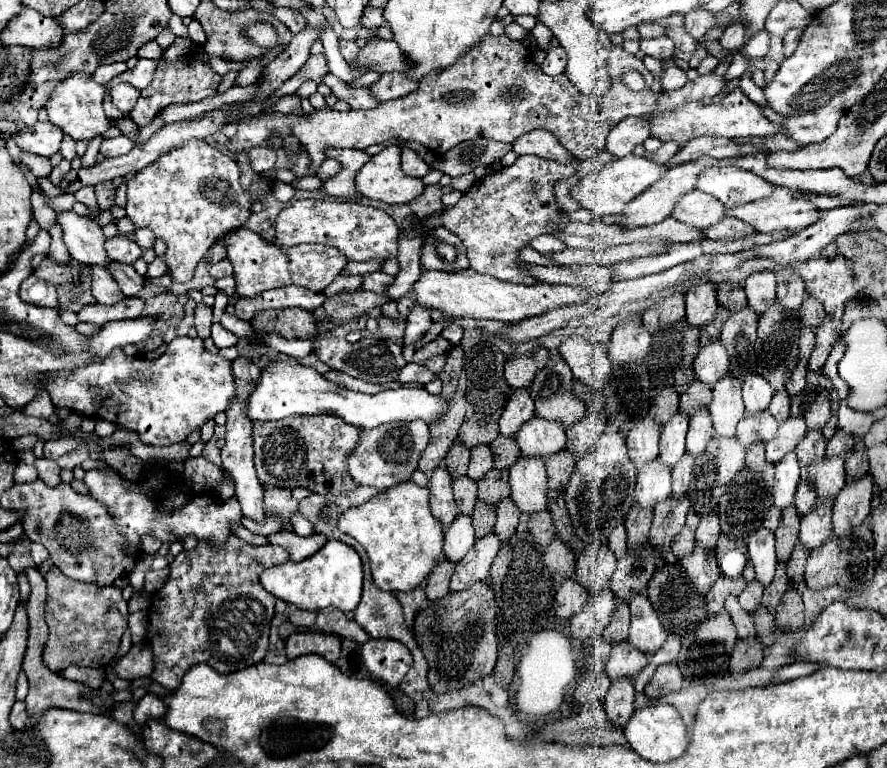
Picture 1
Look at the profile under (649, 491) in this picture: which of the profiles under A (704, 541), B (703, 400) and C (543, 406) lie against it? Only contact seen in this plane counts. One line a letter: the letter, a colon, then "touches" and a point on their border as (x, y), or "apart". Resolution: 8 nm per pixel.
A: apart
B: apart
C: apart

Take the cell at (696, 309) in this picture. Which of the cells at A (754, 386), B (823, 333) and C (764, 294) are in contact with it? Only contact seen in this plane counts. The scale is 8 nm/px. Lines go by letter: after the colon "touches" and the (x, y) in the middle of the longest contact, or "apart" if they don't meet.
A: apart
B: apart
C: apart

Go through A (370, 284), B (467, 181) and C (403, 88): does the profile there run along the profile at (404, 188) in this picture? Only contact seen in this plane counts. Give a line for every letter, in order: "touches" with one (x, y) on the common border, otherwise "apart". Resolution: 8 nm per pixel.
A: apart
B: apart
C: apart

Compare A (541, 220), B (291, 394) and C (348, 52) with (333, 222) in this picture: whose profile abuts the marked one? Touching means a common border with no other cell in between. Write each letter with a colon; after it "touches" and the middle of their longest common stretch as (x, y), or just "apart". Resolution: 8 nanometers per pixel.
A: touches (396, 255)
B: apart
C: apart

